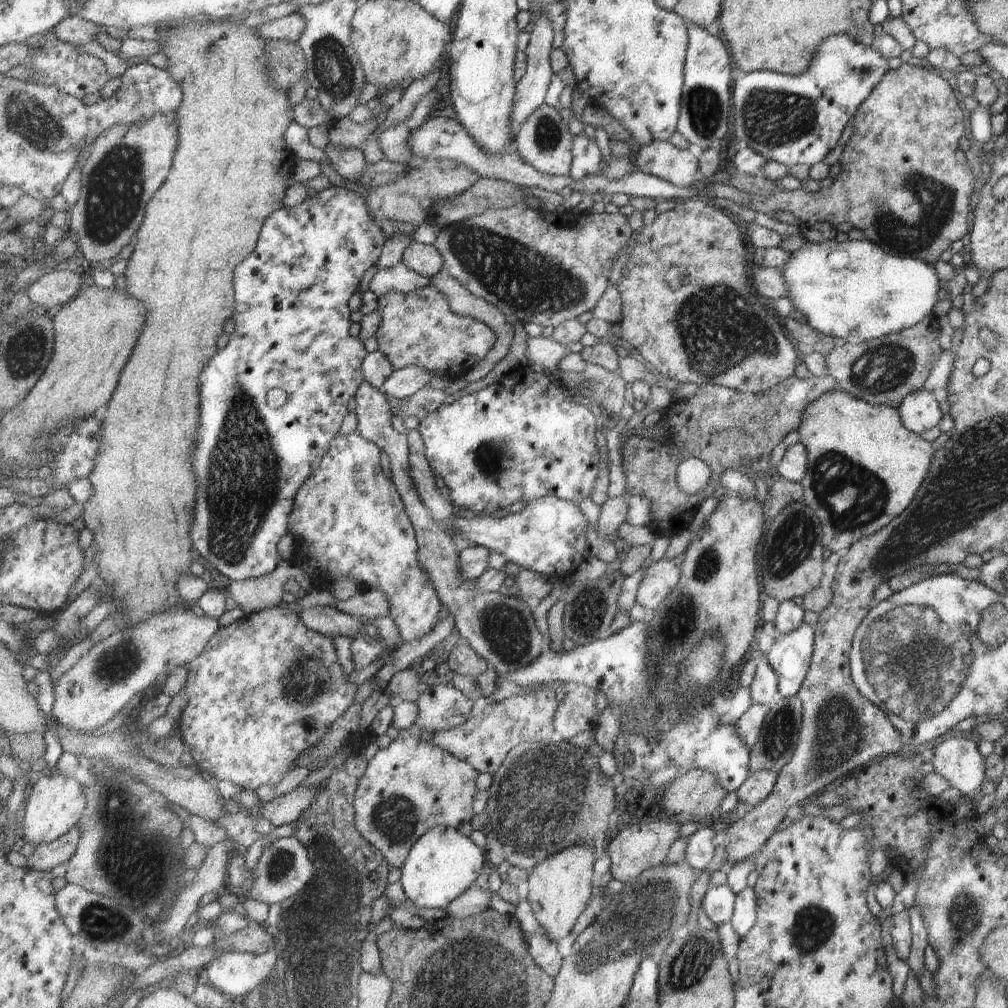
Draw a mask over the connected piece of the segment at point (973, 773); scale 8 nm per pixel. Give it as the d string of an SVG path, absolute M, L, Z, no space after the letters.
M948 737L935 746L931 763L934 772L968 796L975 805L981 797L980 786L986 772L982 759L973 738Z

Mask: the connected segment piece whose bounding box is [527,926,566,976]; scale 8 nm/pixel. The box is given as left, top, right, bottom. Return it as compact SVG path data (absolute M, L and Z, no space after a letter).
M544 926L539 927L528 937L532 956L538 964L541 964L552 976L558 976L564 968L566 958L558 951L558 942L550 938Z

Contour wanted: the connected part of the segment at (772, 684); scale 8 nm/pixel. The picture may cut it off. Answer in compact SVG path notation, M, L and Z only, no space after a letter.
M762 655L757 660L756 674L754 675L752 684L750 685L751 702L761 704L762 706L770 706L774 701L774 696L778 694L778 676L770 666L766 655Z

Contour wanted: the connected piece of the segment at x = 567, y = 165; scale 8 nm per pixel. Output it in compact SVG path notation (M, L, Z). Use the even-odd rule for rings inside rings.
M547 102L534 112L534 116L522 124L517 136L516 150L520 151L525 160L544 174L552 176L570 176L575 164L574 135L570 134L568 122L562 118L560 108L550 106Z

